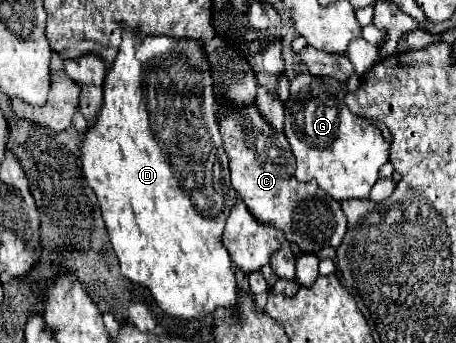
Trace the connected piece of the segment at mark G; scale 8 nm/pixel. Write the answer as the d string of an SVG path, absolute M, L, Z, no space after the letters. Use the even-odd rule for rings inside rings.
M303 73L291 83L291 97L285 105L285 137L297 159L297 181L317 181L319 187L339 203L345 199L369 199L371 187L379 179L379 169L389 161L389 141L385 141L379 129L369 125L367 119L353 115L343 97L345 89L341 81Z

